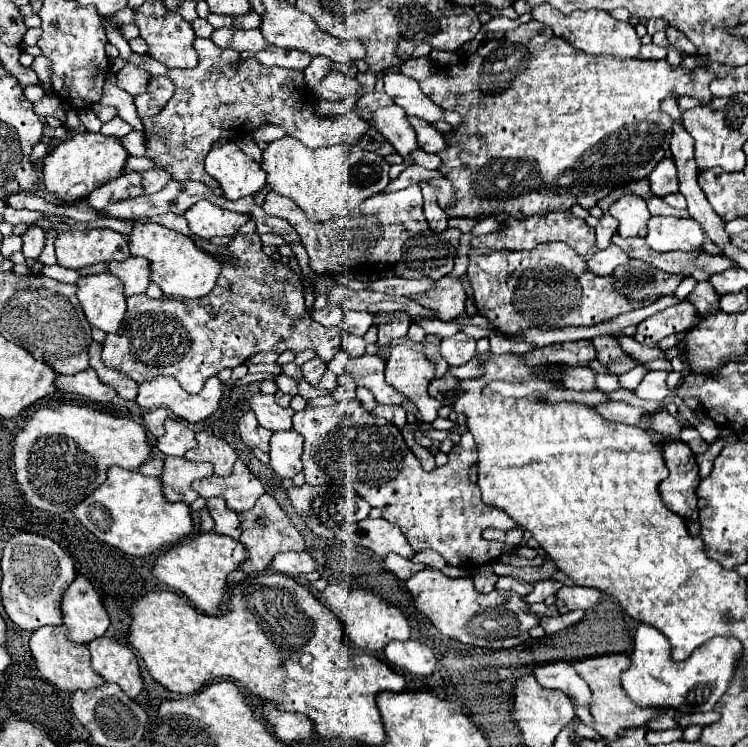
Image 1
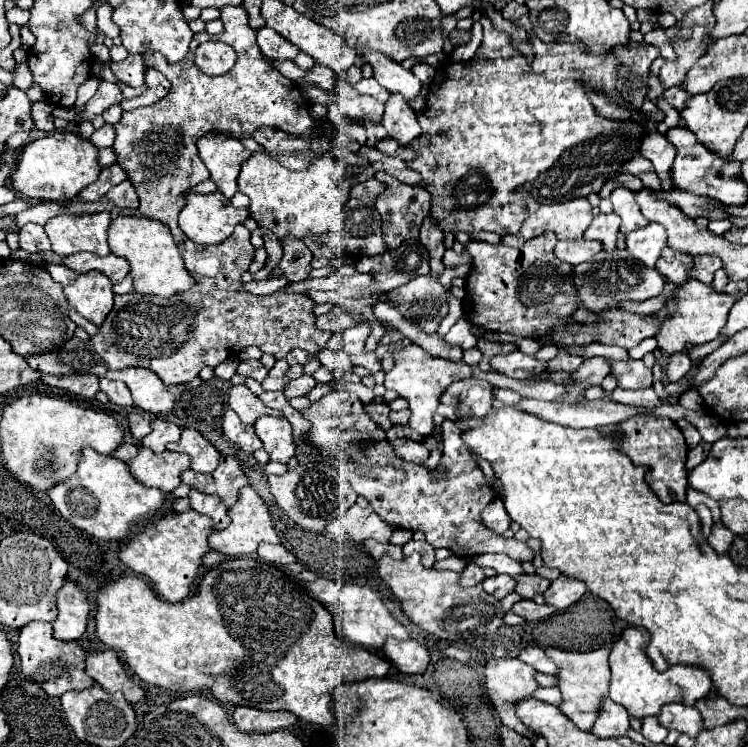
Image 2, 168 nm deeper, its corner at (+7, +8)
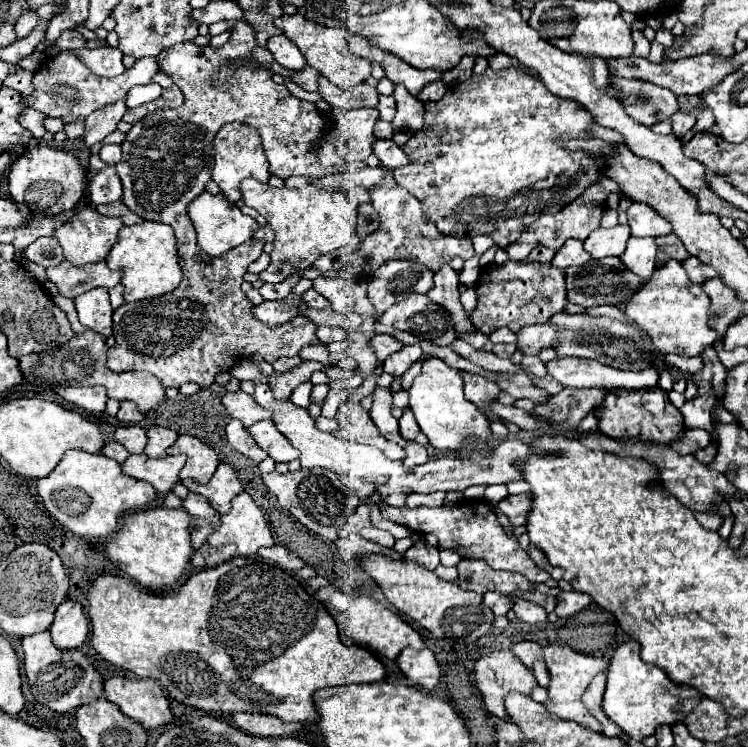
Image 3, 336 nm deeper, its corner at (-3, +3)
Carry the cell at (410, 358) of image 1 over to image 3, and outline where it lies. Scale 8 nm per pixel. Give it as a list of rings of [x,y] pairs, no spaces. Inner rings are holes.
[[[430,357],[422,363],[422,373],[412,381],[410,387],[410,409],[422,429],[430,439],[434,449],[460,451],[470,443],[486,443],[490,439],[490,421],[482,411],[464,397],[464,381],[458,369],[448,367],[436,357]]]

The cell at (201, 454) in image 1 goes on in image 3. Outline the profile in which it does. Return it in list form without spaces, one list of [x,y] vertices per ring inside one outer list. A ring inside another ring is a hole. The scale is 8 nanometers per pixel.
[[[180,435],[178,441],[168,449],[168,455],[178,453],[184,453],[188,457],[184,469],[180,471],[182,479],[190,477],[198,483],[208,483],[216,473],[216,467],[220,465],[220,459],[214,453],[214,449],[210,449],[206,443],[192,435]]]

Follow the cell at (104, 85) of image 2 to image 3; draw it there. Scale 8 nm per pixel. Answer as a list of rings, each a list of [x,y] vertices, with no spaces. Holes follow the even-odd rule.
[[[118,99],[112,105],[104,105],[104,109],[96,109],[96,113],[92,113],[86,119],[86,131],[84,131],[84,143],[90,147],[94,143],[100,143],[108,133],[112,133],[118,125],[118,121],[122,119],[122,115],[126,113],[126,101]]]

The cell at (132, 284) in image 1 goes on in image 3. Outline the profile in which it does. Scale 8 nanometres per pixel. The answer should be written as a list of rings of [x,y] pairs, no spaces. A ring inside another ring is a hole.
[[[62,261],[56,267],[46,269],[48,281],[54,281],[58,291],[64,297],[78,297],[94,287],[116,287],[120,283],[120,269],[110,271],[108,265],[102,263],[88,263],[88,265],[72,265],[70,261]]]

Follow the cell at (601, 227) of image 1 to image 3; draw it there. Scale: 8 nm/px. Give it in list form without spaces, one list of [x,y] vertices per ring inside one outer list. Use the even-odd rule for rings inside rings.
[[[616,225],[610,229],[596,229],[584,241],[584,249],[592,255],[592,259],[604,257],[620,257],[626,249],[626,241],[630,237],[628,225]]]

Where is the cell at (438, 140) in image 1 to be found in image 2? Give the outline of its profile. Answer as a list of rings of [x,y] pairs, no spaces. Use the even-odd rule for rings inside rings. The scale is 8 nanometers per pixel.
[[[390,94],[380,124],[386,128],[388,136],[400,144],[408,144],[422,134],[418,124],[418,114],[410,108],[404,96],[398,94]]]

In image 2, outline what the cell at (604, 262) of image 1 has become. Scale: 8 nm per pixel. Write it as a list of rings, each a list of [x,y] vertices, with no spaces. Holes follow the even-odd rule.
[[[584,238],[582,240],[558,240],[558,244],[554,246],[554,254],[562,262],[568,262],[572,266],[590,260],[594,256],[594,250],[598,252],[602,250],[602,246],[598,242],[590,242]]]

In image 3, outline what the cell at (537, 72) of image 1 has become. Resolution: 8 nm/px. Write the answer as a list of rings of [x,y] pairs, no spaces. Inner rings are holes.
[[[486,69],[484,75],[472,75],[470,79],[458,83],[454,89],[450,89],[438,103],[426,103],[426,131],[420,135],[420,131],[416,135],[410,137],[410,141],[402,147],[404,153],[408,155],[410,163],[404,167],[398,167],[394,171],[396,183],[402,185],[404,189],[408,189],[414,197],[418,197],[424,203],[424,211],[430,215],[430,219],[438,225],[438,229],[446,235],[456,235],[456,237],[476,237],[476,235],[488,235],[494,239],[496,245],[500,245],[502,249],[506,249],[510,243],[514,243],[524,229],[528,229],[528,225],[532,221],[536,221],[540,215],[544,213],[558,213],[564,205],[572,203],[576,197],[580,197],[580,193],[584,193],[590,185],[594,185],[596,181],[600,181],[600,177],[604,177],[604,169],[600,169],[600,161],[604,157],[592,157],[588,153],[568,153],[566,149],[560,147],[560,141],[570,141],[570,139],[584,139],[584,137],[594,137],[588,127],[596,125],[596,119],[592,117],[592,113],[588,113],[588,109],[584,109],[584,105],[578,105],[576,101],[568,101],[568,99],[560,99],[556,95],[552,95],[538,79],[522,73],[520,69],[502,69],[502,71],[492,71]],[[464,187],[472,187],[476,189],[484,189],[484,193],[472,193],[472,197],[464,197]]]

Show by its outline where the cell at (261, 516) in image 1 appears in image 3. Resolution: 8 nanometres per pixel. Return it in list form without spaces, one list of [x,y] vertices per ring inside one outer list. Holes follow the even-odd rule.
[[[240,493],[232,501],[230,513],[222,515],[222,525],[208,537],[208,545],[222,547],[234,543],[240,557],[258,553],[260,547],[272,547],[274,539],[262,509],[248,493]]]

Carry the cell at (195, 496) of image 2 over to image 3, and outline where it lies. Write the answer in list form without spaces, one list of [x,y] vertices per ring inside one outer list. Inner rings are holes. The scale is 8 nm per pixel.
[[[190,493],[184,499],[184,509],[192,515],[192,545],[198,549],[220,527],[220,513],[212,509],[212,503],[206,497],[196,493]]]

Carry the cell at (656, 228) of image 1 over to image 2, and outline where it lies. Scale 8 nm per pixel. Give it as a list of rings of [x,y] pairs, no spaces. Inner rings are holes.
[[[650,222],[648,226],[626,234],[624,244],[634,260],[644,264],[646,268],[654,268],[660,250],[666,246],[666,230],[660,224]]]

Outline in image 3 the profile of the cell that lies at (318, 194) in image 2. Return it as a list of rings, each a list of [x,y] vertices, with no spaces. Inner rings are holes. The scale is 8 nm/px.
[[[252,177],[244,179],[240,189],[244,203],[254,207],[276,233],[274,249],[270,253],[272,261],[268,269],[258,275],[266,283],[280,283],[292,273],[302,273],[304,269],[312,267],[320,255],[348,245],[356,235],[358,201],[352,201],[342,189],[270,187],[268,183]]]

